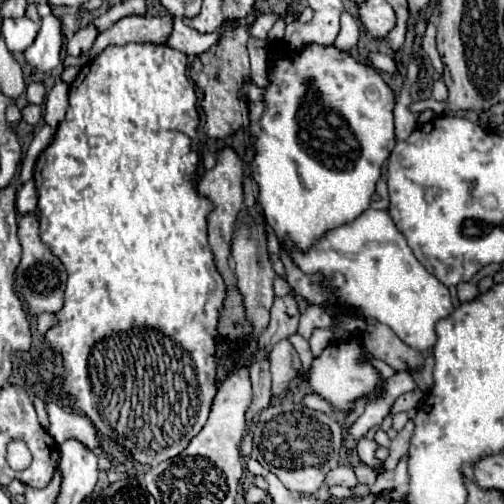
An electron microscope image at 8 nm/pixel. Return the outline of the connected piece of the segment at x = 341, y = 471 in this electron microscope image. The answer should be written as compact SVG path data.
M338 465L336 469L332 469L326 479L324 479L324 485L346 485L346 487L354 487L358 485L356 481L356 475L354 475L354 469L352 467L346 467L346 465Z

